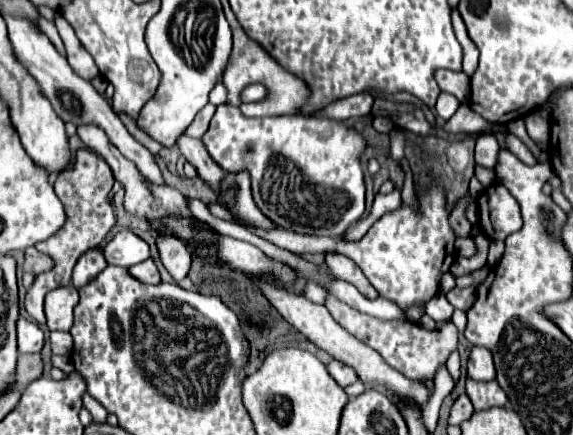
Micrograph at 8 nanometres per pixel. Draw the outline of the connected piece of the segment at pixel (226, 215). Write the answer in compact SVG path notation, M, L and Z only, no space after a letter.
M429 188L429 190L421 192L419 206L421 206L421 216L415 216L415 212L405 204L399 210L381 216L369 228L369 232L357 242L335 241L325 236L302 235L281 228L271 231L261 230L237 220L232 212L217 202L207 207L213 216L244 226L251 233L280 248L300 254L330 251L347 254L365 270L365 276L371 280L371 284L383 298L395 302L401 310L409 310L415 304L425 306L433 296L439 294L441 276L450 270L451 264L455 260L455 256L453 256L455 254L455 246L453 246L455 234L447 222L449 212L445 210L443 190Z

